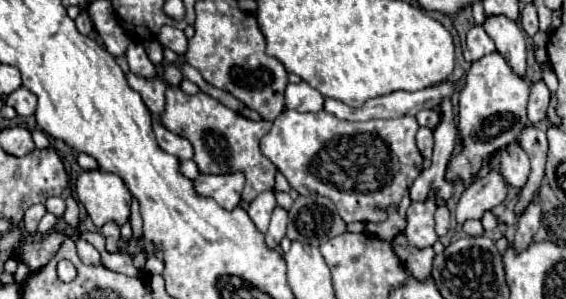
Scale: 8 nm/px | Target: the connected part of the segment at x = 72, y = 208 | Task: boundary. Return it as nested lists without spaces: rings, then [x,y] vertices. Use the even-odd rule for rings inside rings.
[[[67,196],[65,202],[67,202],[67,210],[65,210],[63,218],[71,228],[78,229],[80,224],[78,203],[75,202],[73,196]]]

